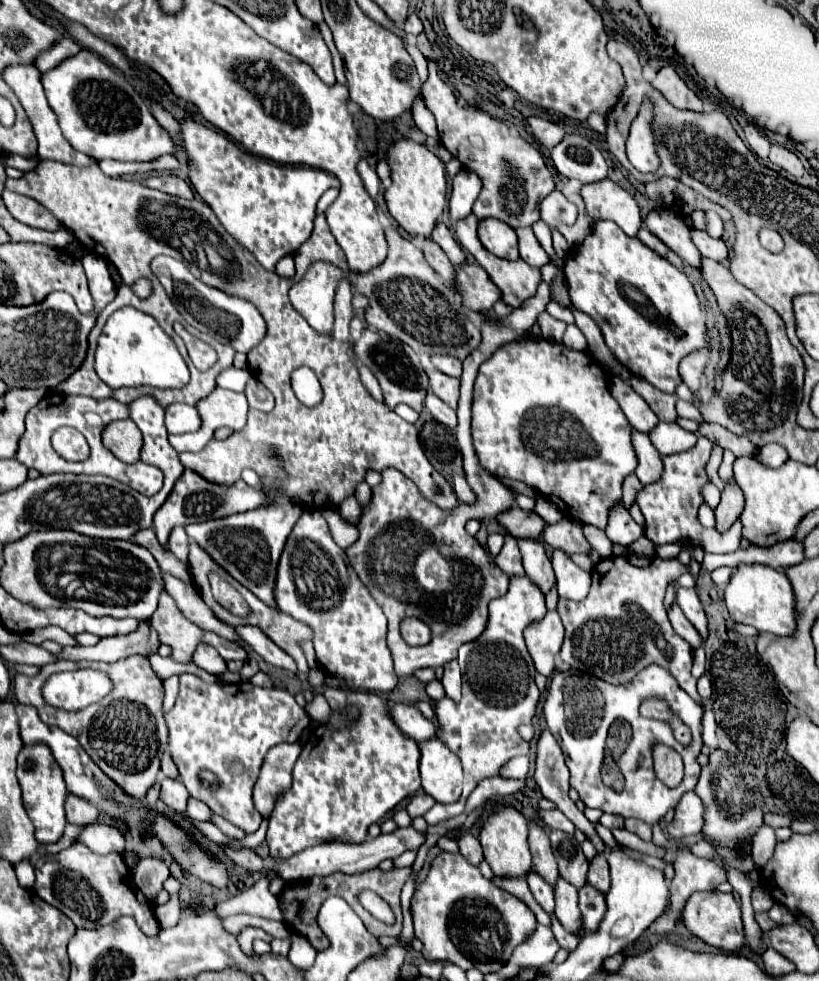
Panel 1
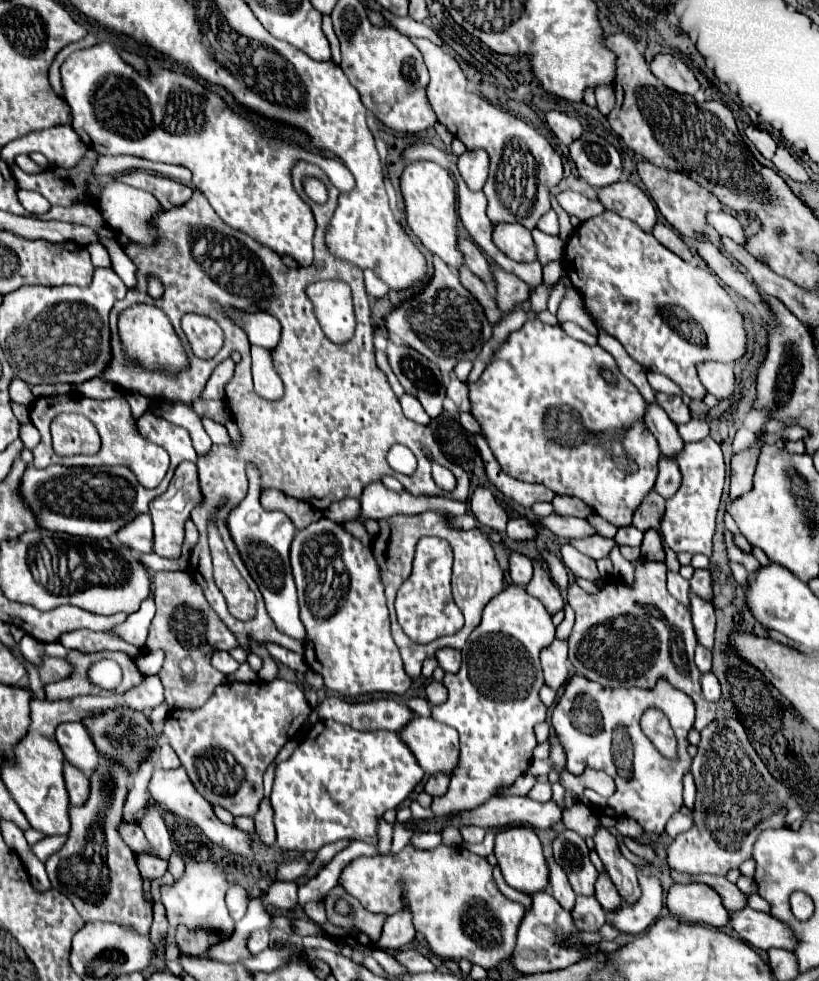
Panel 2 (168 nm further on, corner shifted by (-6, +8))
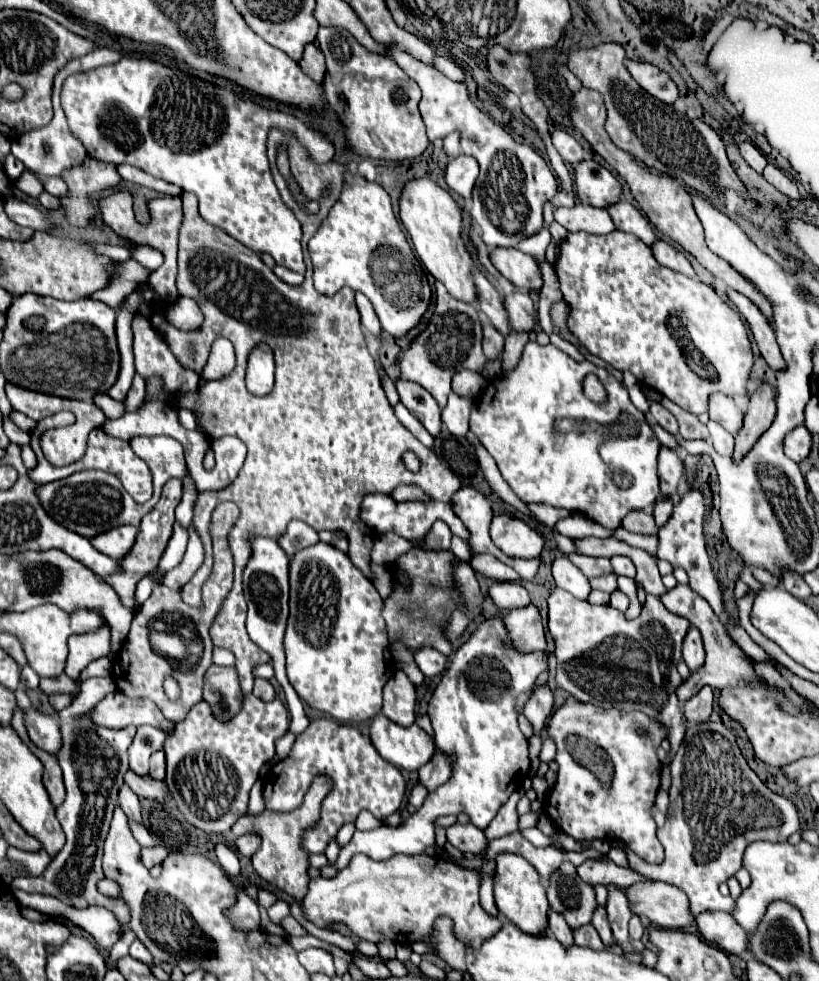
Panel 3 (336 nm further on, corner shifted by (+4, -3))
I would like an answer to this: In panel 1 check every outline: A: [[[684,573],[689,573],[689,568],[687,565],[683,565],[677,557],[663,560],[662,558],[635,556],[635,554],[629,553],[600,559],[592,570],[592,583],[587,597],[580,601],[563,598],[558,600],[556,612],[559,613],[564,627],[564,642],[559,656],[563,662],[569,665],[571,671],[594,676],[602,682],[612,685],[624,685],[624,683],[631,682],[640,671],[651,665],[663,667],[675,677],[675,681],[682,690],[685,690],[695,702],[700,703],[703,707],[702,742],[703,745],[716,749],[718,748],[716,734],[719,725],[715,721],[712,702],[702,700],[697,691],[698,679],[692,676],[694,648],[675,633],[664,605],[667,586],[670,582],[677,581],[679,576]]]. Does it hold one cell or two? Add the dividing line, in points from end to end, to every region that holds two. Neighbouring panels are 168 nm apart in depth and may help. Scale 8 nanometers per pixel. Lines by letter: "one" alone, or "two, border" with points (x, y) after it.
A: one

